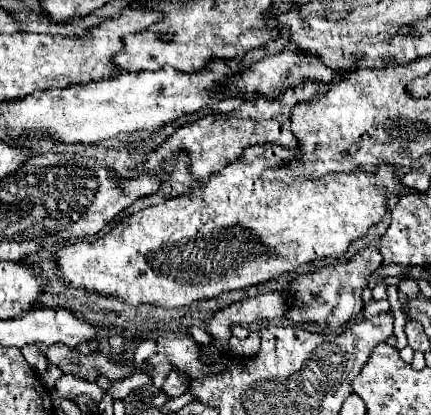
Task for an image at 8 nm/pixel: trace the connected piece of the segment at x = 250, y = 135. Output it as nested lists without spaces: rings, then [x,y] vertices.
[[[306,83],[302,89],[290,89],[290,93],[282,93],[278,101],[266,101],[258,97],[258,101],[244,101],[236,111],[230,113],[214,113],[200,117],[196,121],[190,121],[174,131],[158,149],[150,151],[144,159],[144,169],[152,171],[160,167],[160,163],[172,159],[176,153],[188,153],[190,167],[188,173],[204,183],[212,173],[218,169],[224,169],[226,163],[234,161],[234,157],[242,155],[242,149],[252,145],[282,145],[286,149],[296,149],[296,141],[290,129],[286,129],[286,121],[290,117],[290,105],[298,105],[298,101],[306,101],[306,97],[314,97],[314,93],[320,93],[326,89],[322,83]]]

